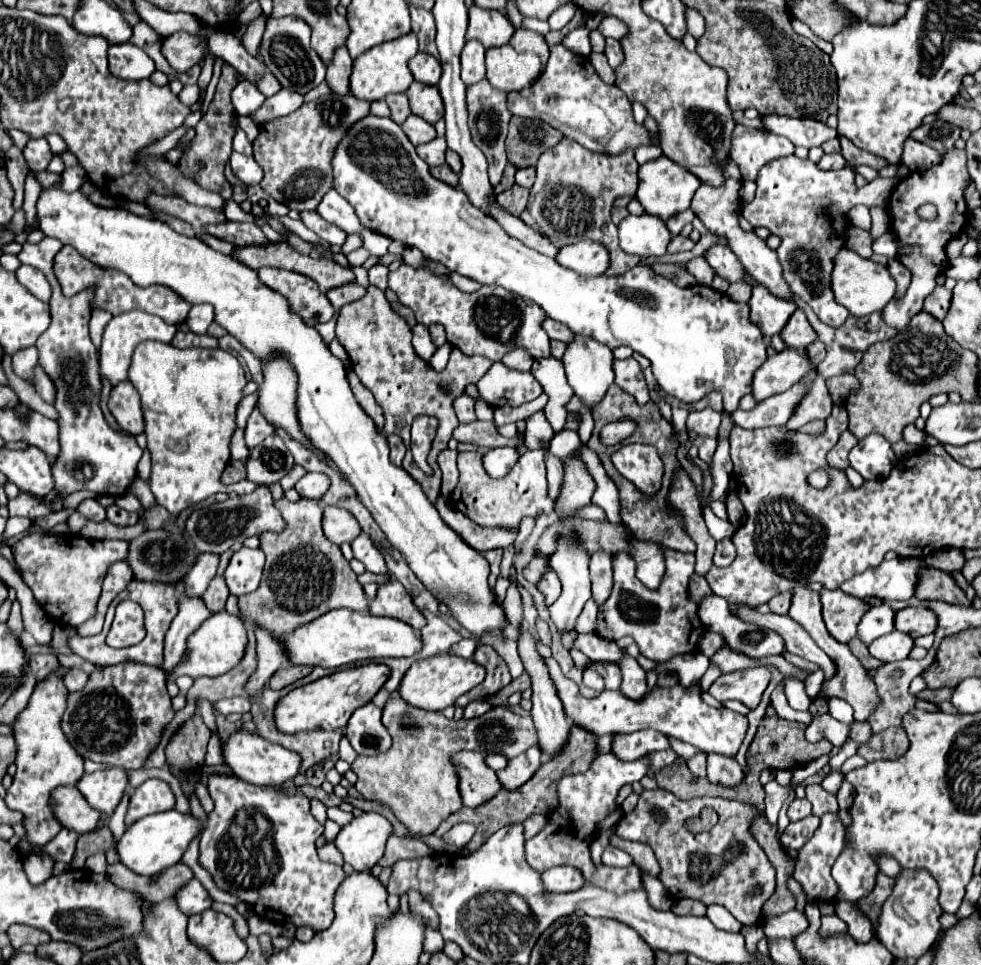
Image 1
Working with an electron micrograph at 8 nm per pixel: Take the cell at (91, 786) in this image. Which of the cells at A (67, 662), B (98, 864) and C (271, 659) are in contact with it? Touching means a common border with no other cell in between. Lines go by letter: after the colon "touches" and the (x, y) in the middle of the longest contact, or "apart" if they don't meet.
A: apart
B: apart
C: apart

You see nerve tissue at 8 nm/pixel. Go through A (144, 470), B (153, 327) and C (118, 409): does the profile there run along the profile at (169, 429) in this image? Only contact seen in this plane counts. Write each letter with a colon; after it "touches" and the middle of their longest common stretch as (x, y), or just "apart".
A: touches (151, 462)
B: touches (135, 348)
C: touches (140, 401)

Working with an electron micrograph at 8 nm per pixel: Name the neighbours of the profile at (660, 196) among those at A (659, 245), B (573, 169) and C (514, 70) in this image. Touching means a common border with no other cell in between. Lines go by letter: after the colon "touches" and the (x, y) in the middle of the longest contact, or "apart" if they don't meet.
A: touches (655, 216)
B: touches (638, 180)
C: apart

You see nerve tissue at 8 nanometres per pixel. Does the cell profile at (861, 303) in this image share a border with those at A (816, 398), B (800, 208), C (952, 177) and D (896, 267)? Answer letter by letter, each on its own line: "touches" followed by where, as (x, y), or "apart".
A: apart
B: touches (830, 282)
C: touches (886, 303)
D: touches (893, 279)

